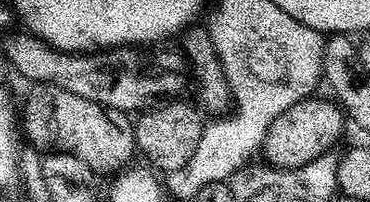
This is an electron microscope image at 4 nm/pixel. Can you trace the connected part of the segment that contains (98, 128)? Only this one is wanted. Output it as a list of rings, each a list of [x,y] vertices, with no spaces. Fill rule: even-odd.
[[[47,82],[31,85],[29,89],[24,116],[21,115],[20,120],[21,123],[23,120],[26,134],[30,137],[27,138],[29,143],[39,151],[80,156],[80,160],[96,172],[121,171],[131,161],[129,158],[136,154],[134,122],[127,111],[106,108]]]

